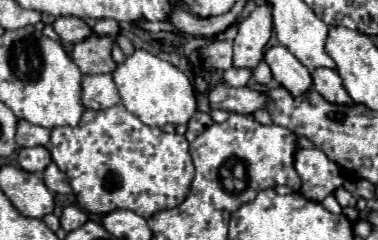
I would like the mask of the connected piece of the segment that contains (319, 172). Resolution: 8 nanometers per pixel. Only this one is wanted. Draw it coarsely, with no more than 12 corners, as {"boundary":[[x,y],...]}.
{"boundary":[[322,150],[294,158],[302,194],[322,202],[344,184],[342,170]]}

